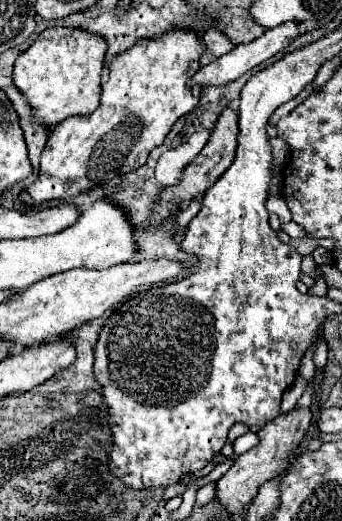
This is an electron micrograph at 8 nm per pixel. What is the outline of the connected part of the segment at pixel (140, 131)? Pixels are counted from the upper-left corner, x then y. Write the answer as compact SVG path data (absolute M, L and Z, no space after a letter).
M173 30L167 36L155 40L141 40L127 52L119 54L109 66L109 80L101 86L103 92L99 108L89 116L65 118L61 126L49 132L49 140L45 144L45 150L41 152L39 176L31 186L23 188L23 192L29 196L29 202L25 202L21 196L17 198L19 210L41 206L51 200L65 200L71 196L79 196L83 192L89 192L91 188L105 186L109 180L113 180L113 174L127 174L143 166L151 150L161 146L171 126L183 114L191 112L197 106L199 98L193 90L187 88L187 80L201 68L199 56L203 52L205 44L199 42L199 36L195 32Z

